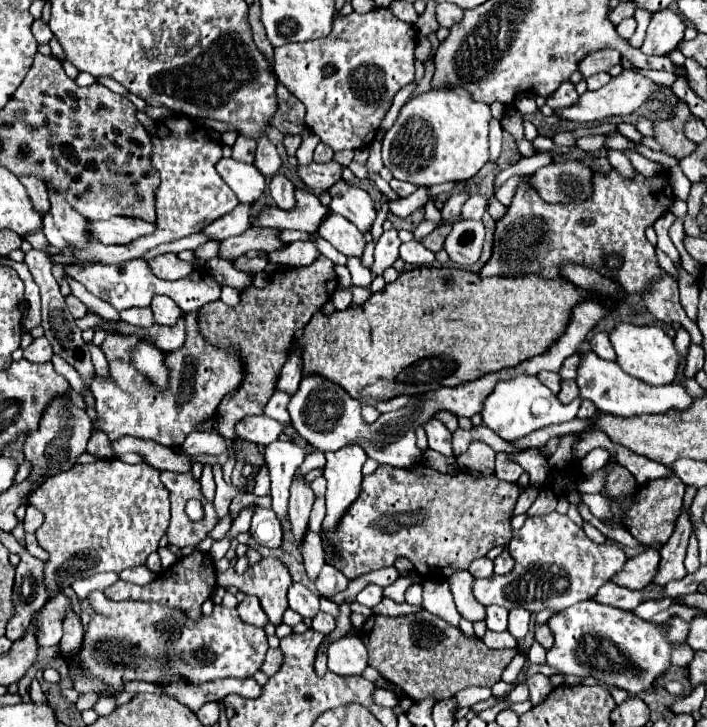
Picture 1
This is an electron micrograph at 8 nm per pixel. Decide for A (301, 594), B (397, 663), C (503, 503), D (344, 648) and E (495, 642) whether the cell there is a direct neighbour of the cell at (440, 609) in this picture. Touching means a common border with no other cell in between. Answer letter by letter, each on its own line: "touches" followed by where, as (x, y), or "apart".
A: apart
B: touches (440, 617)
C: touches (435, 578)
D: apart
E: apart

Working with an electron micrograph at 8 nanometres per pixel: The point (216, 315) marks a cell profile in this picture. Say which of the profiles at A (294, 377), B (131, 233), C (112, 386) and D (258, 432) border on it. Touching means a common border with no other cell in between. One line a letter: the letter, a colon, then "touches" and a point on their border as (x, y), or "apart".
A: touches (279, 372)
B: apart
C: touches (221, 348)
D: touches (243, 418)

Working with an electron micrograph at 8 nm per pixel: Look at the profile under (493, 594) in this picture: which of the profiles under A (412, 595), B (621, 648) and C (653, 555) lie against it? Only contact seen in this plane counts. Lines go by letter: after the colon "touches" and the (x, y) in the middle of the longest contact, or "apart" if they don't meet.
A: apart
B: touches (572, 605)
C: touches (619, 570)

